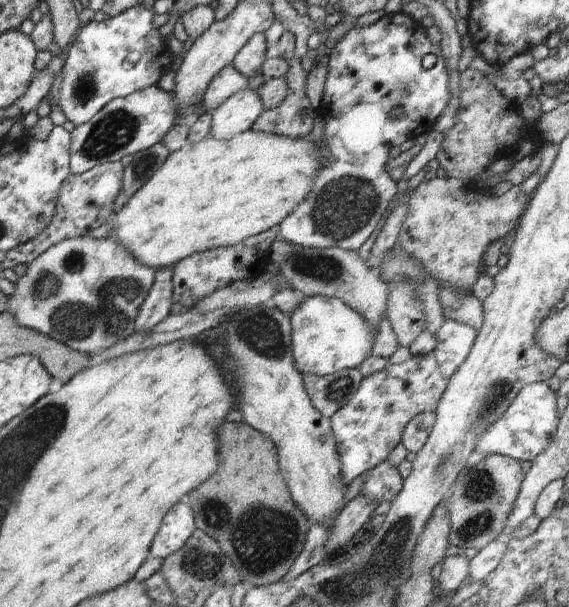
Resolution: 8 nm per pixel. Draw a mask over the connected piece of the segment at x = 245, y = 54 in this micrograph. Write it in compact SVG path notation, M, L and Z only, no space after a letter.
M264 34L254 35L236 55L232 65L244 78L262 75L261 66L265 61L266 43Z

